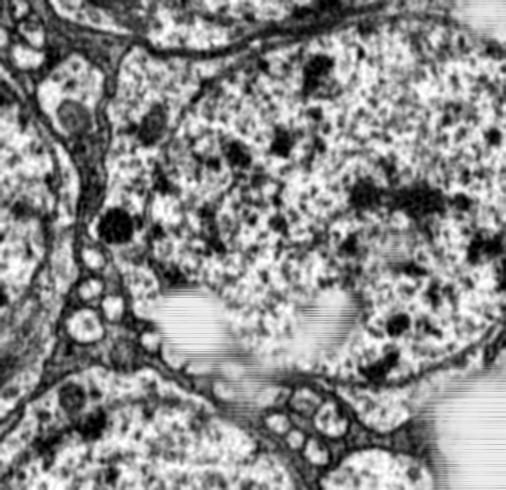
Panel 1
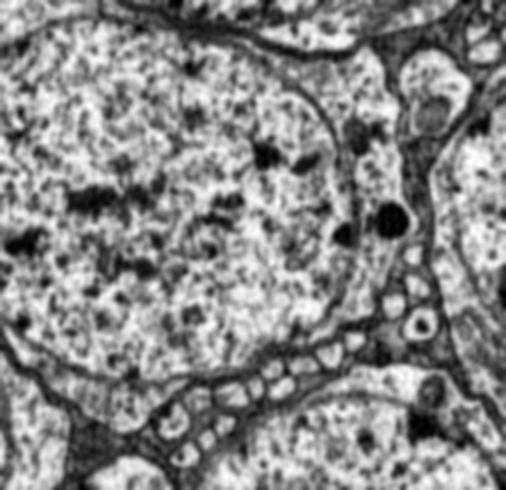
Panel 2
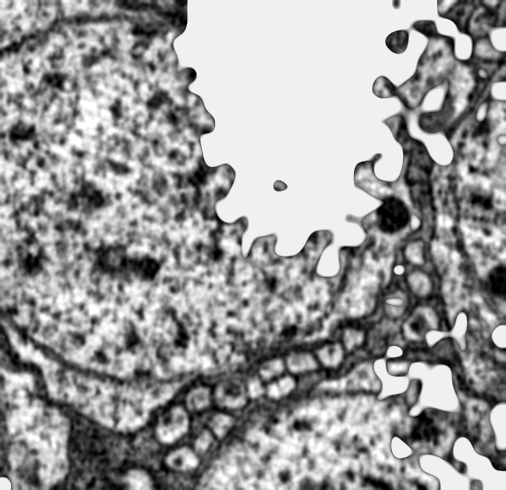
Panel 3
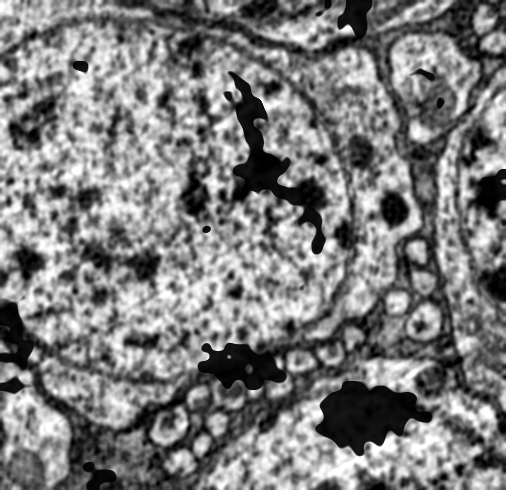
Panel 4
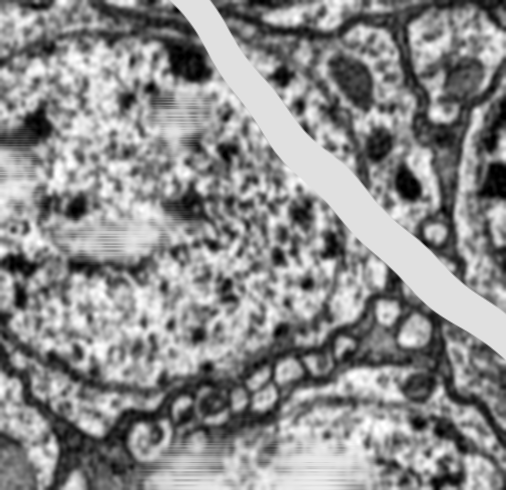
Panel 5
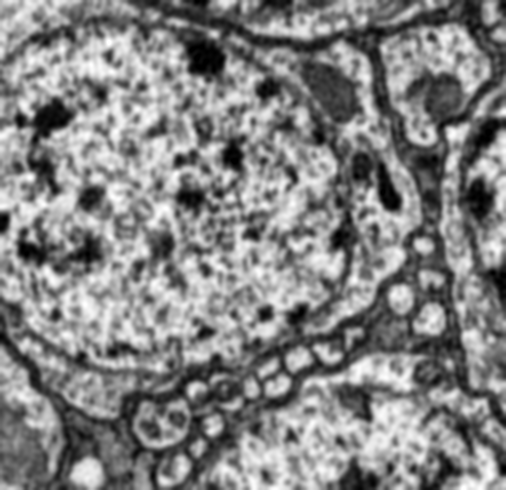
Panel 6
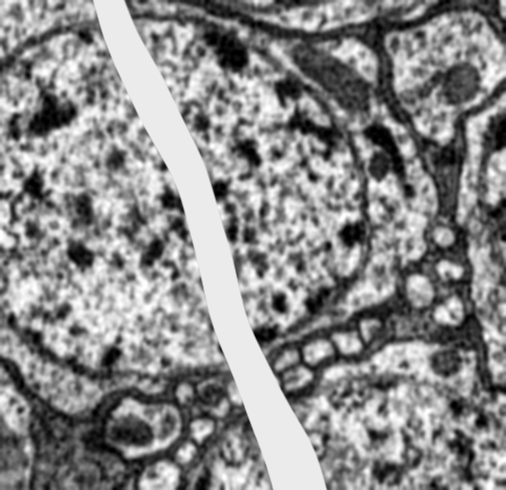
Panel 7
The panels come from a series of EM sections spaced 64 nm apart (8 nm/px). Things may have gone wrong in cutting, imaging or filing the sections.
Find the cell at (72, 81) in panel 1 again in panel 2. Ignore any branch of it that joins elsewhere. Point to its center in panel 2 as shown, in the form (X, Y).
(438, 93)

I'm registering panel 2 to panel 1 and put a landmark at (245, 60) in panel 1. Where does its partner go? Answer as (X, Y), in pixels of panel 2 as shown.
(260, 60)

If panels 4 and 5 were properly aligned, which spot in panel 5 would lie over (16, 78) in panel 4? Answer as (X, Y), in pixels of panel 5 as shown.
(1, 91)

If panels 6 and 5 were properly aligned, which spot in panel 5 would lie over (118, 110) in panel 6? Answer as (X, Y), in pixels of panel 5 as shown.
(106, 121)

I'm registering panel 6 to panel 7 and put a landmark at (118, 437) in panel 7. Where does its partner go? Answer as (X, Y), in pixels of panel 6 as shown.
(130, 432)

